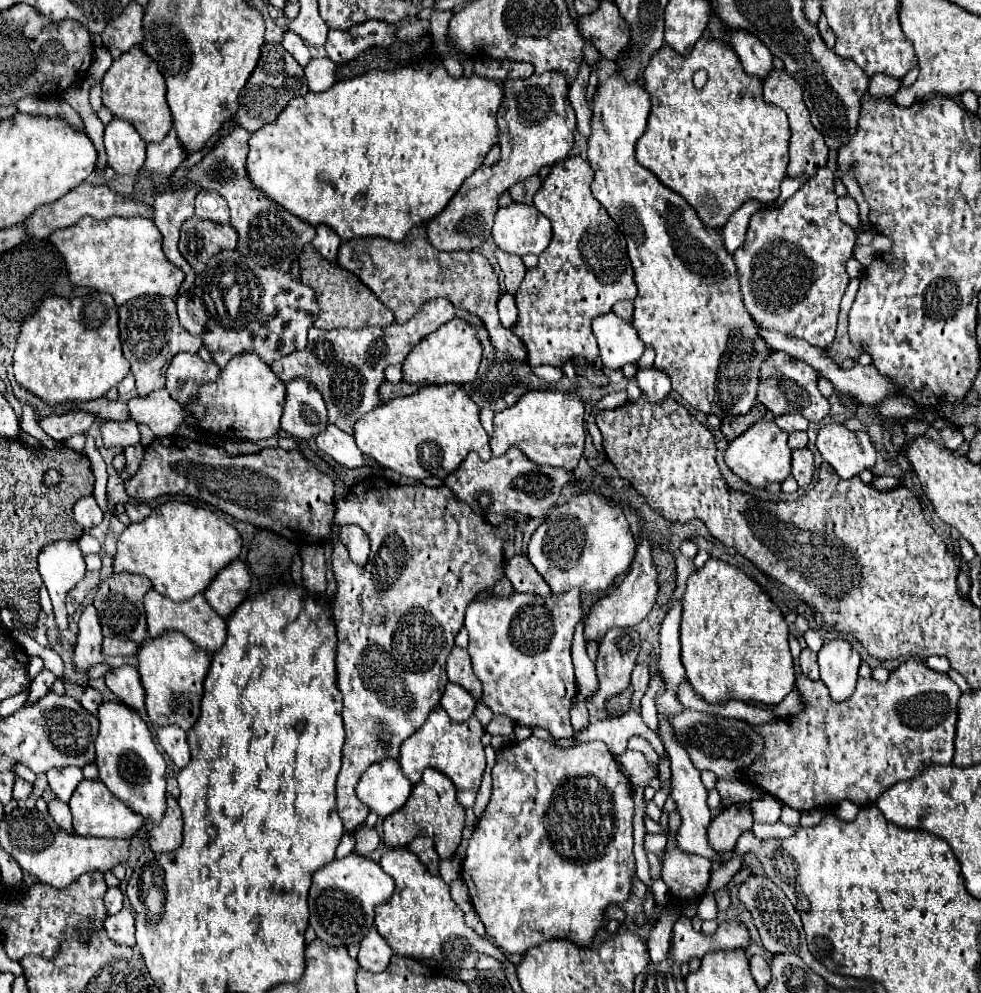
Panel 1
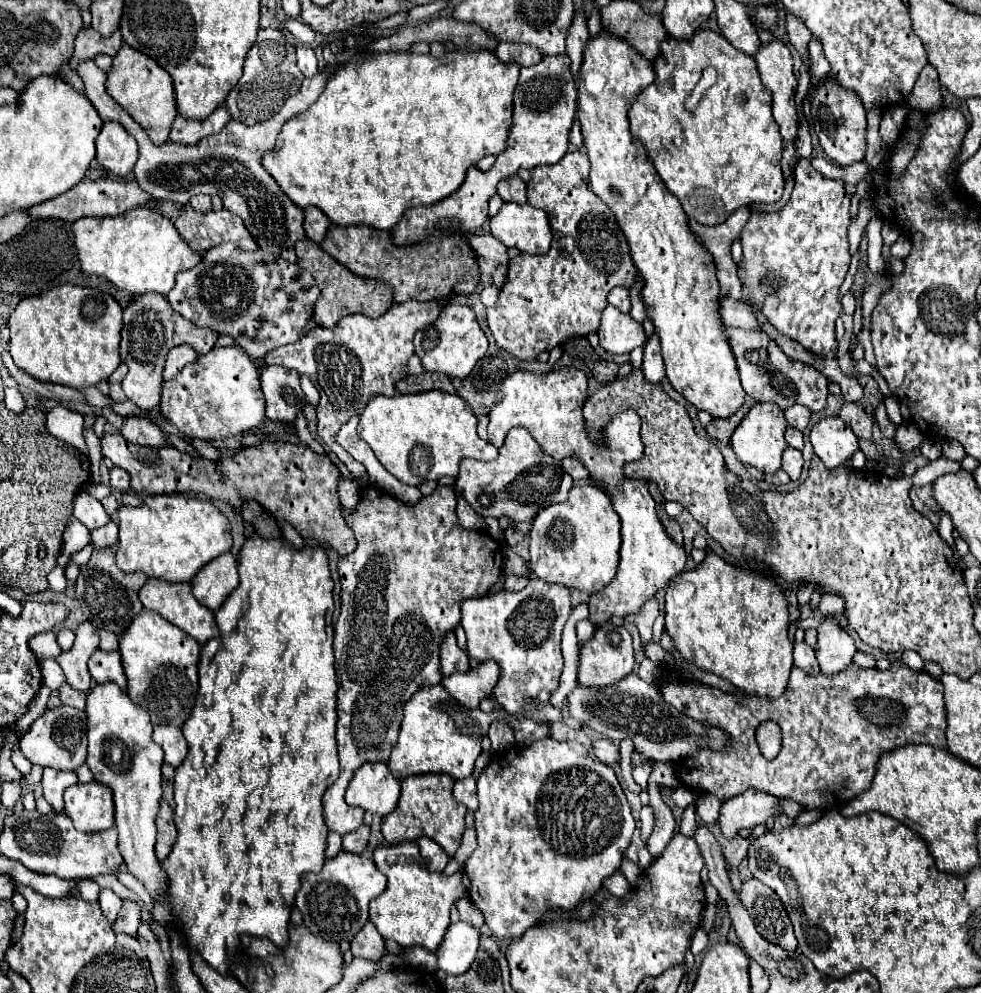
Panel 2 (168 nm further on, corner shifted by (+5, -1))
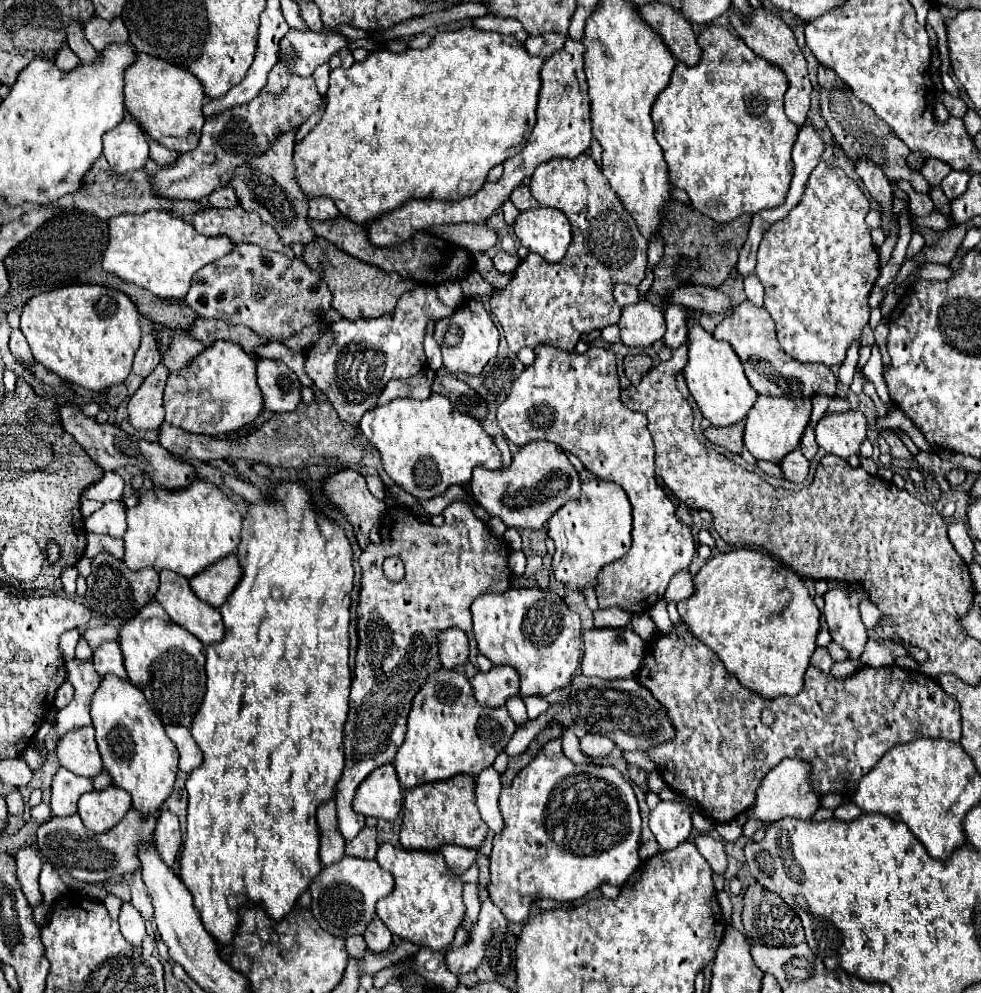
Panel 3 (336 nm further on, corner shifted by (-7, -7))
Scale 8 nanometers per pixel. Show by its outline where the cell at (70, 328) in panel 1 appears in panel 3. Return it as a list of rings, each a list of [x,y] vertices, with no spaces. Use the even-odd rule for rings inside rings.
[[[77,283],[59,287],[53,291],[45,291],[41,295],[31,297],[23,305],[21,311],[21,331],[25,333],[29,347],[33,351],[33,357],[43,363],[49,371],[59,375],[65,381],[77,383],[85,389],[91,389],[95,393],[109,389],[111,385],[123,383],[131,371],[133,355],[141,341],[141,327],[139,327],[139,311],[135,303],[121,291],[103,287],[103,285],[89,285],[89,283]]]

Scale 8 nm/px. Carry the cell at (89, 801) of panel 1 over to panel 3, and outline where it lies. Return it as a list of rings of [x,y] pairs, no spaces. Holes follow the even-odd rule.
[[[109,785],[103,791],[85,793],[79,799],[77,807],[83,825],[93,833],[103,833],[123,819],[123,815],[131,807],[131,801],[129,801],[129,793],[117,789],[115,785]]]

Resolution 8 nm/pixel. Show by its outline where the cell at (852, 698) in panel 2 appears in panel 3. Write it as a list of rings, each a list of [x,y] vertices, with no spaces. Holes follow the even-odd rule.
[[[683,621],[675,623],[669,633],[657,631],[655,637],[647,641],[645,661],[635,679],[665,707],[675,729],[675,737],[663,745],[647,749],[647,757],[657,765],[663,781],[673,791],[695,801],[703,813],[717,823],[731,821],[739,813],[747,811],[755,801],[755,793],[763,777],[785,757],[797,757],[813,765],[813,787],[817,793],[839,793],[849,799],[859,779],[871,771],[893,745],[909,743],[917,737],[941,737],[949,741],[961,739],[959,703],[949,697],[935,679],[925,677],[919,671],[901,669],[897,665],[879,669],[861,667],[853,677],[837,679],[809,665],[805,685],[799,695],[767,699],[743,687],[737,677],[727,673],[721,659],[707,645],[697,641],[697,637],[693,639],[693,633],[687,631]],[[763,711],[771,711],[771,725],[761,719]]]

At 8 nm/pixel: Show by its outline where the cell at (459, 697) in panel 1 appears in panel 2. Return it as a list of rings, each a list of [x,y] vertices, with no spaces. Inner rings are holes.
[[[485,661],[477,669],[471,669],[469,673],[455,673],[455,675],[443,677],[441,685],[461,705],[477,709],[479,701],[493,691],[497,679],[499,679],[497,663],[495,661]]]

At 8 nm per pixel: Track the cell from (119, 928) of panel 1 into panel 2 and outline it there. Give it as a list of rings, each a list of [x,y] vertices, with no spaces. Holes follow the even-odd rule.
[[[125,899],[123,907],[117,915],[117,919],[113,921],[111,929],[117,933],[125,933],[125,935],[133,935],[137,937],[137,927],[141,923],[141,907],[137,905],[137,901]]]

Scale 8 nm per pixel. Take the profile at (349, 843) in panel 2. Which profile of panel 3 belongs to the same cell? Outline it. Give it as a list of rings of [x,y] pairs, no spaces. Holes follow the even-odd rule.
[[[373,827],[361,829],[361,833],[345,843],[345,855],[361,857],[361,859],[375,859],[379,845],[377,845],[377,833]]]

